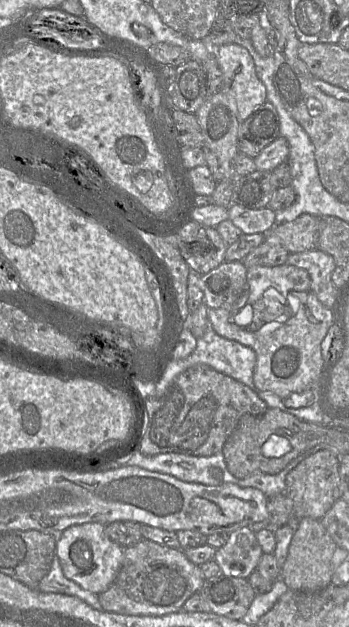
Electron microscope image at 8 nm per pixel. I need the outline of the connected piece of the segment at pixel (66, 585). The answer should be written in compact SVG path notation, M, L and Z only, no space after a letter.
M56 554L53 558L50 571L40 581L37 589L43 593L58 593L75 596L95 610L103 610L98 599L98 594L84 590L74 581L69 580L64 576L60 561Z

